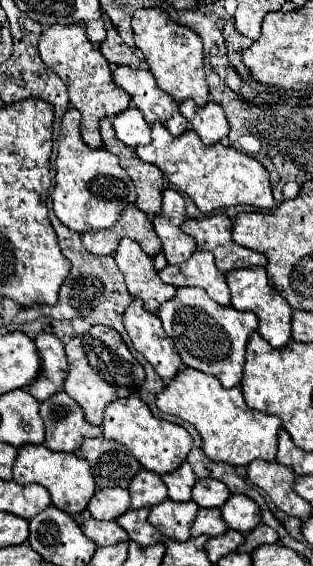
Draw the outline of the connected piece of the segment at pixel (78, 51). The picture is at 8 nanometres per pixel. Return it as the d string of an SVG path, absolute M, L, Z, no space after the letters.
M82 23L64 27L64 25L52 25L42 31L38 41L38 51L42 61L62 77L62 81L68 87L70 105L76 107L82 113L82 125L80 133L88 147L102 149L104 143L100 139L98 123L104 117L116 117L116 113L122 113L130 107L130 95L124 89L118 89L112 81L112 69L110 63L104 59L98 47L94 47L88 37Z

